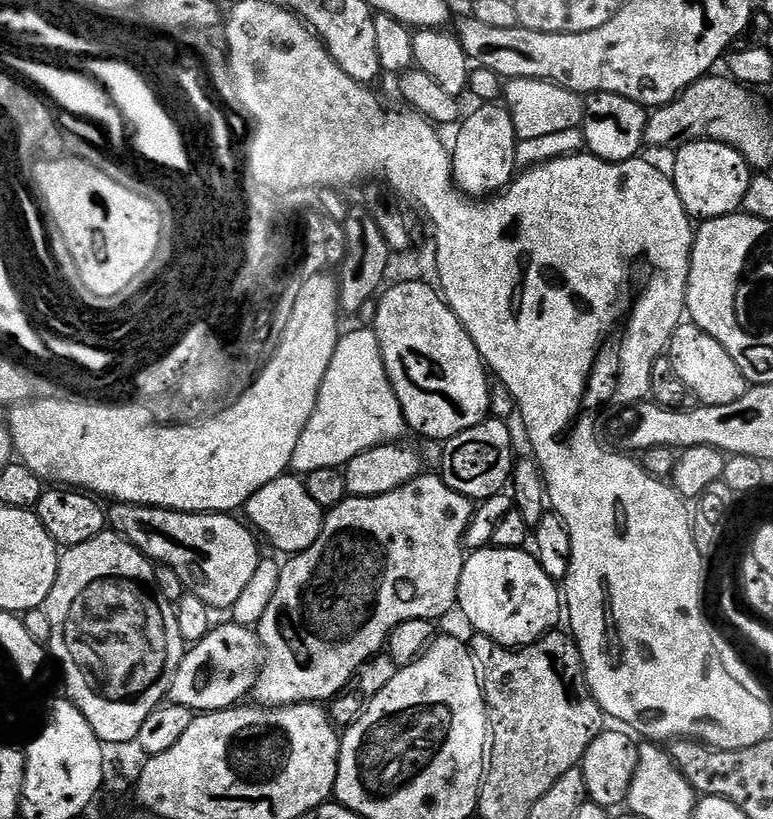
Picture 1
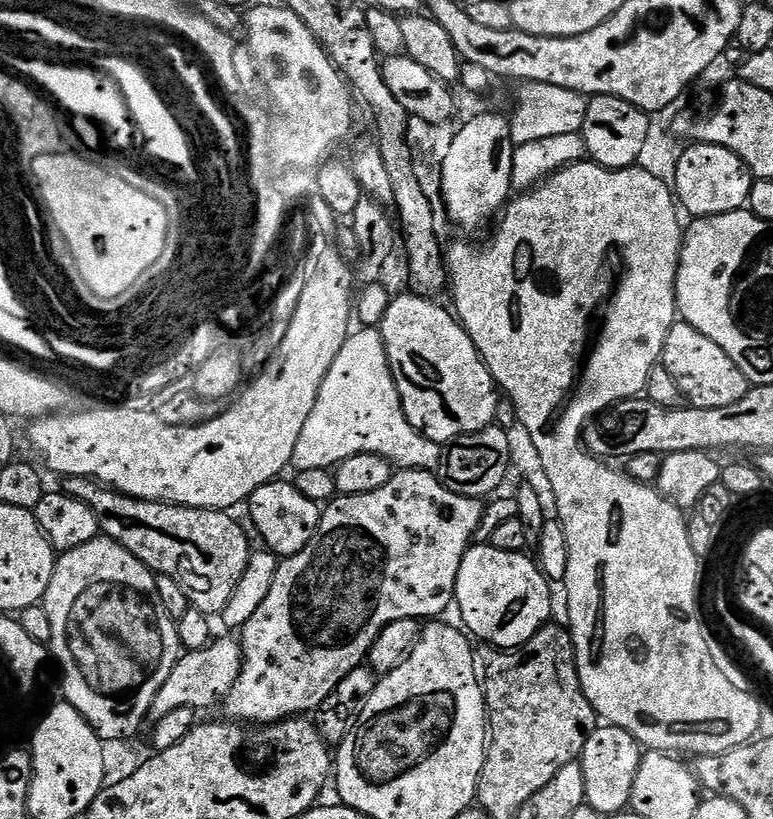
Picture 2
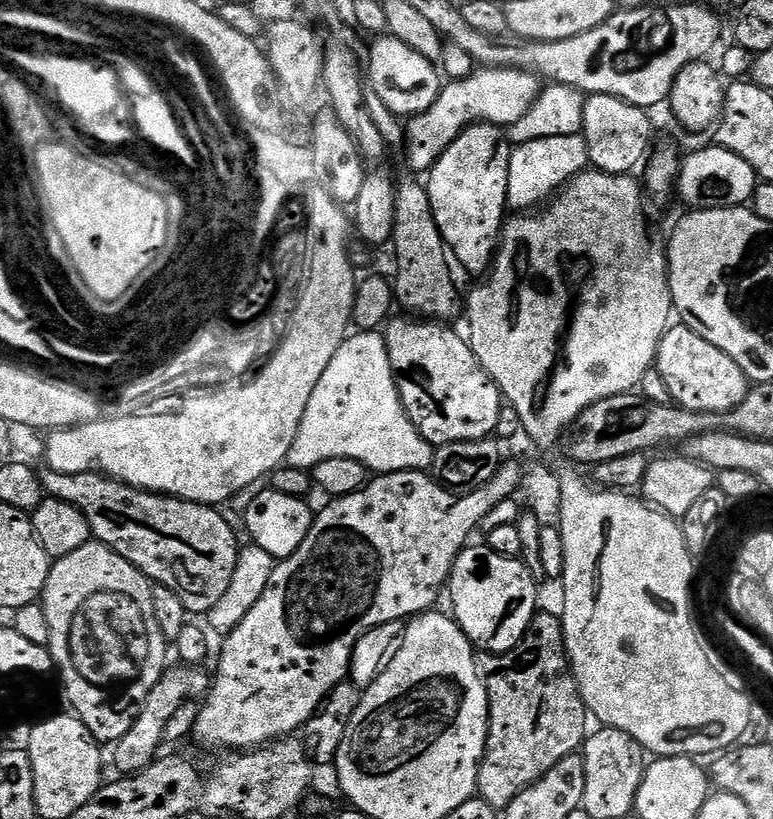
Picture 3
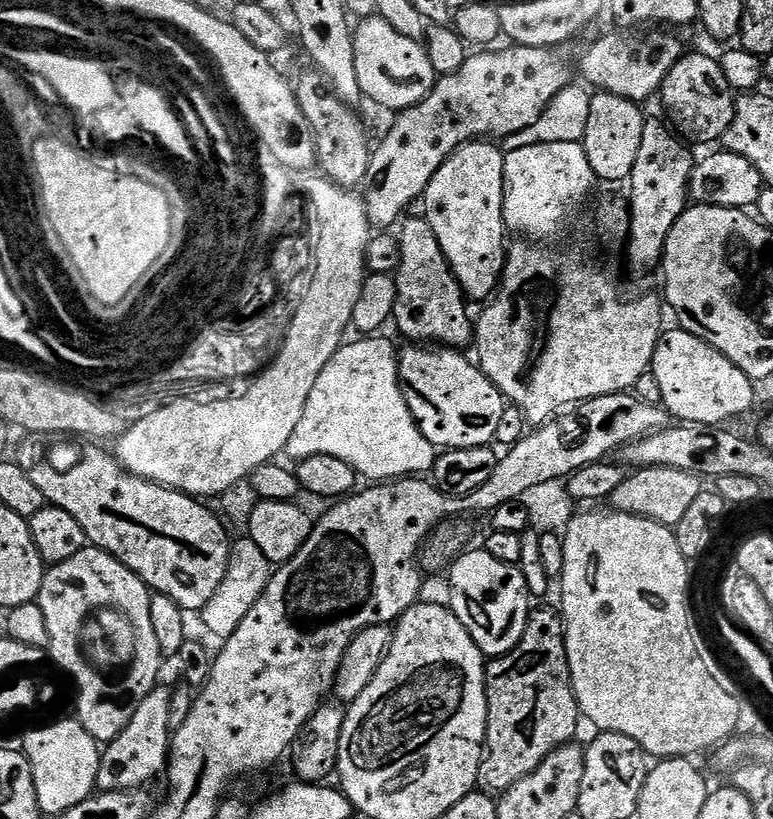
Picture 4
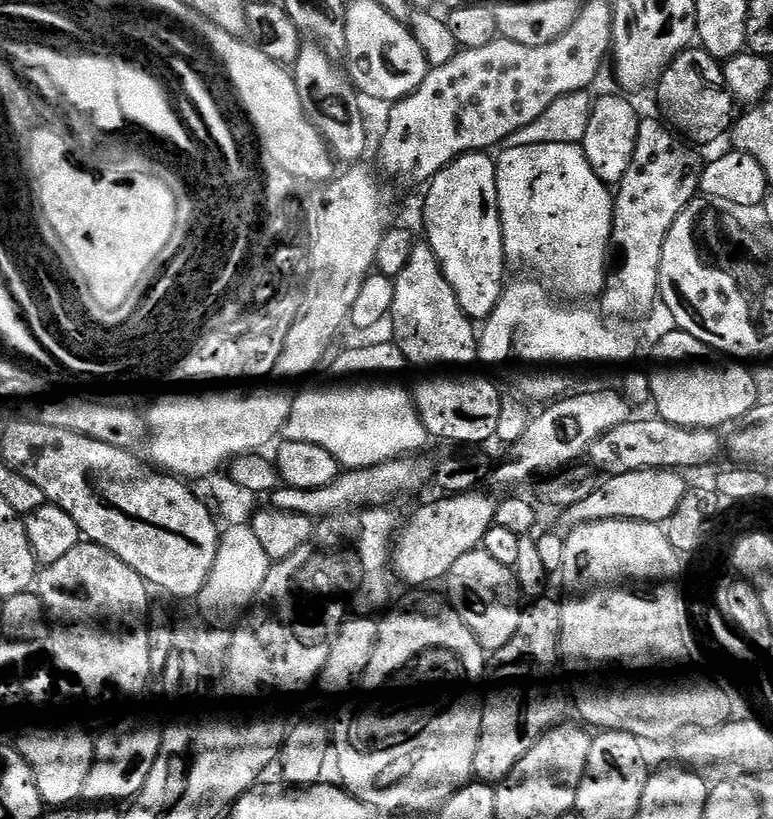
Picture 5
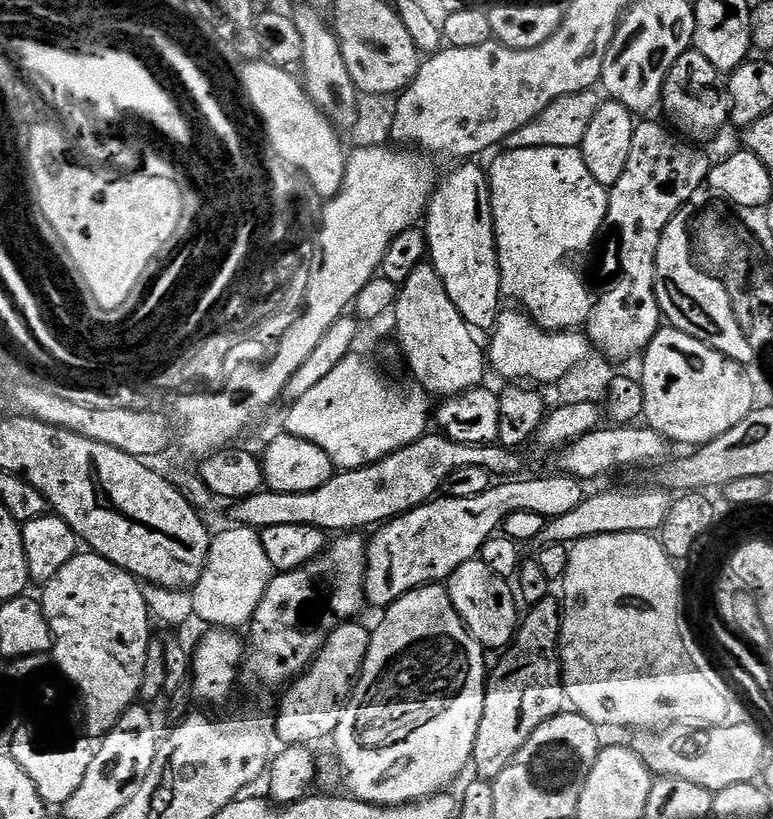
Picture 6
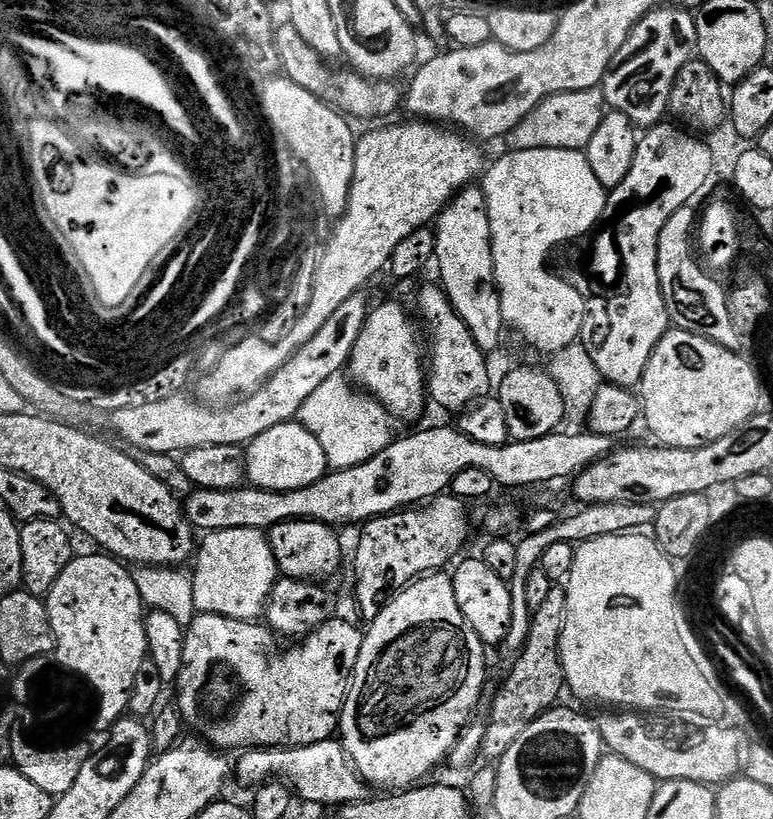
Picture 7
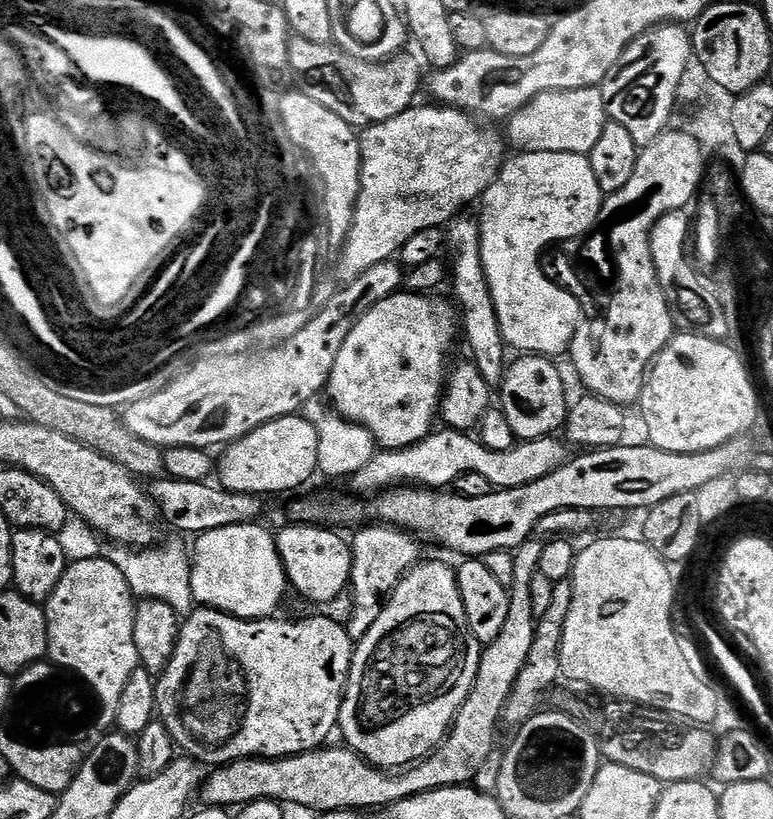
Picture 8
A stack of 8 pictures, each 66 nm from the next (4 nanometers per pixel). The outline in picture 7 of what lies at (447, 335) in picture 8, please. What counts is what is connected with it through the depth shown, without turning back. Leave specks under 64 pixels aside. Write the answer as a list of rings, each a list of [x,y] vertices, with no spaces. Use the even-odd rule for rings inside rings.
[[[403,303],[380,304],[369,311],[362,332],[354,342],[347,371],[357,389],[375,400],[393,421],[416,420],[426,405],[426,364],[422,359],[422,336]]]

